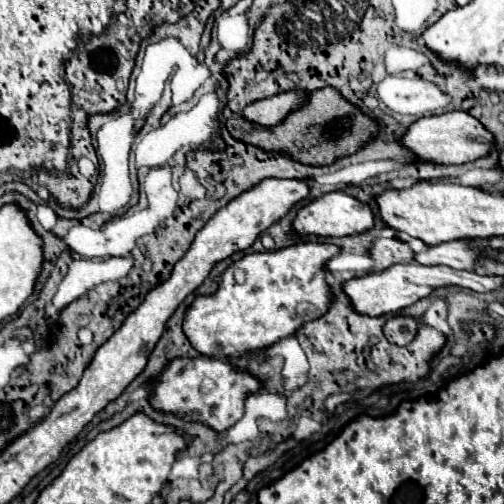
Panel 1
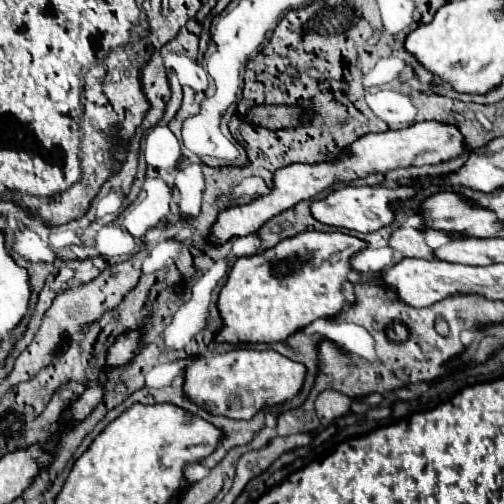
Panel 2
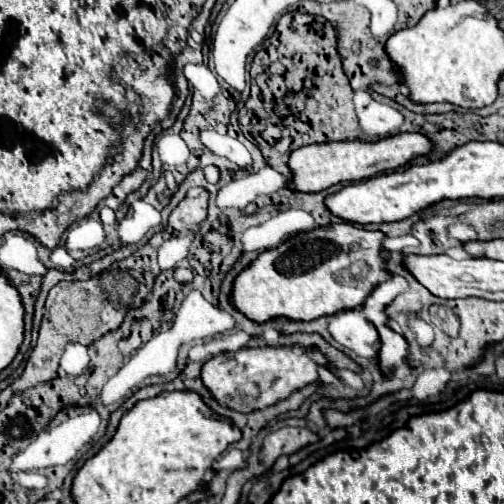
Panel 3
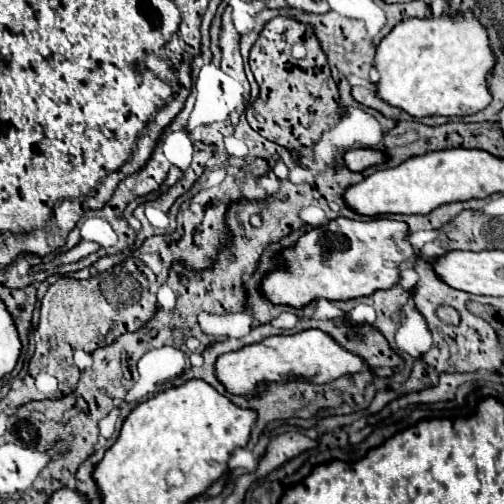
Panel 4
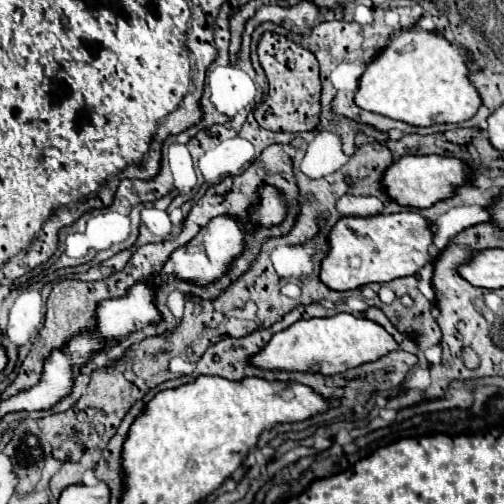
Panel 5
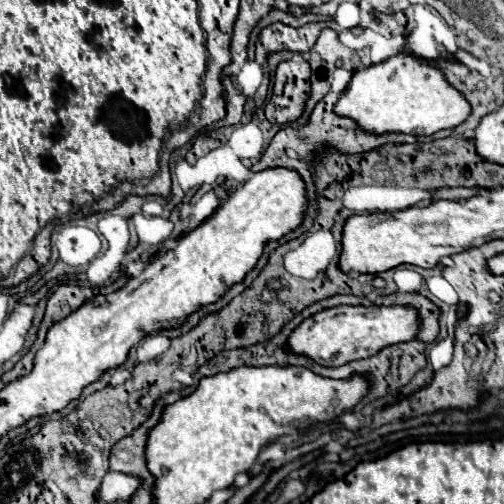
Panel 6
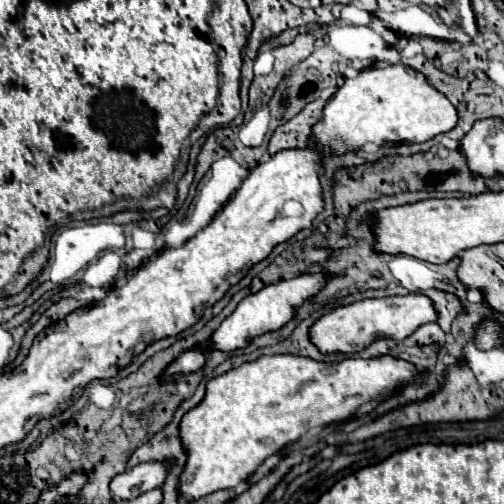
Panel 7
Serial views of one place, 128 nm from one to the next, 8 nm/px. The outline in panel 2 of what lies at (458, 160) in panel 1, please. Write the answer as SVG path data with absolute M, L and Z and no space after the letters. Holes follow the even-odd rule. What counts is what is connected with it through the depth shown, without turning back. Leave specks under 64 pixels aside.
M436 120L416 122L402 130L388 130L382 134L368 134L356 140L340 158L334 162L322 164L290 164L286 168L276 170L272 192L258 196L256 200L240 206L230 206L218 214L216 224L212 224L212 240L216 244L226 244L234 236L250 236L256 234L270 218L286 212L302 200L310 200L322 190L326 190L334 182L348 182L372 172L388 172L404 166L424 166L424 164L440 164L452 158L458 158L464 152L464 136L460 136L460 128L456 124L440 124Z

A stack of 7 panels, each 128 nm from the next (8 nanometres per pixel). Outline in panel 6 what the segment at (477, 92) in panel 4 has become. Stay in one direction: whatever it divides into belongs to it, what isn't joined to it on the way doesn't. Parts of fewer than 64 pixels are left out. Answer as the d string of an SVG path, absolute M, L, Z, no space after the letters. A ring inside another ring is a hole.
M400 52L380 64L356 70L334 112L356 120L362 130L374 134L406 132L430 136L442 128L462 124L470 116L472 106L460 90L444 80L444 72L436 64L428 64L412 52Z

